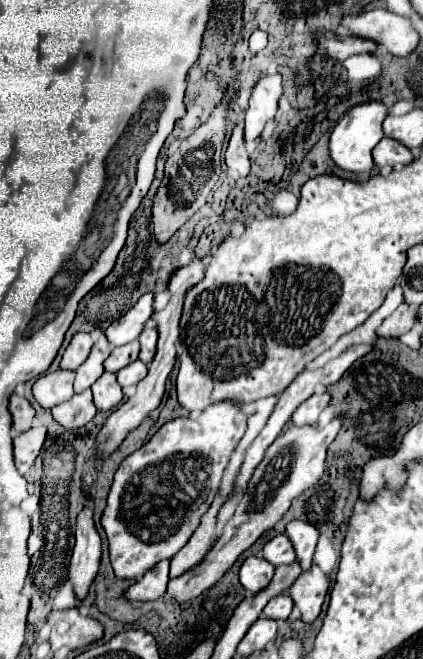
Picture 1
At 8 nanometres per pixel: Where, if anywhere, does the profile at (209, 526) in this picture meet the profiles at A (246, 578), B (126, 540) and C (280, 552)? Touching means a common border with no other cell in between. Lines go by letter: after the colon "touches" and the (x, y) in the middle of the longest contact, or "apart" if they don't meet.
A: apart
B: touches (196, 529)
C: apart

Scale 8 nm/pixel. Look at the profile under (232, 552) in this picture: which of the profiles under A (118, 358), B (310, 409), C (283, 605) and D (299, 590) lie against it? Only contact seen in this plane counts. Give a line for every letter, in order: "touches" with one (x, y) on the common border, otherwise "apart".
A: apart
B: touches (301, 425)
C: apart
D: apart

